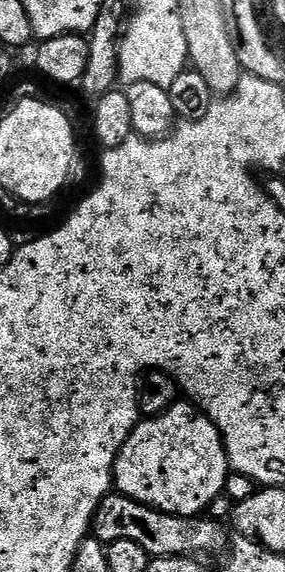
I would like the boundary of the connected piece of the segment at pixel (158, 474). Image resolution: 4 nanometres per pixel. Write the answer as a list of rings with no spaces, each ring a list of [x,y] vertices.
[[[179,401],[164,413],[143,418],[132,429],[114,462],[114,482],[117,494],[126,495],[137,503],[155,507],[169,515],[198,517],[206,513],[217,495],[226,489],[226,479],[232,472],[226,456],[226,442],[216,425],[203,415],[193,402]]]

